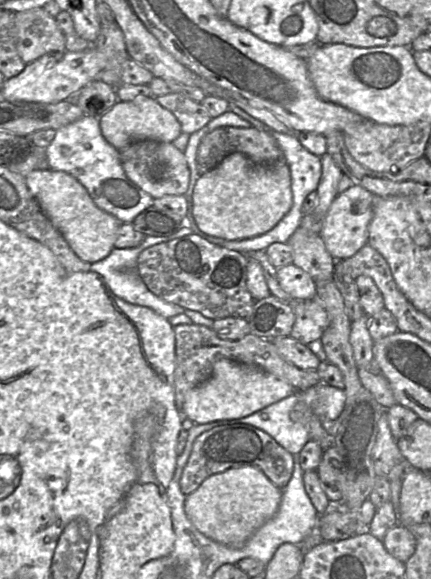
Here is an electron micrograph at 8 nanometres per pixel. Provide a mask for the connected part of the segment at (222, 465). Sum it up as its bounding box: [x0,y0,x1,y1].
[180,423,293,495]

